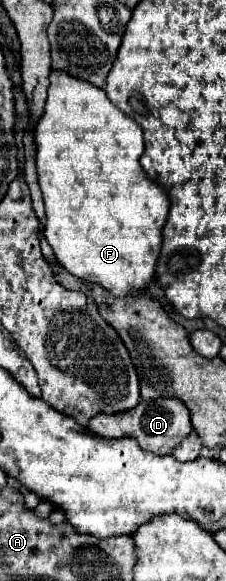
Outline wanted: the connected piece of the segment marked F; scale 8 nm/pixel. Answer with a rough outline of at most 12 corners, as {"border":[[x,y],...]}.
{"border":[[50,73],[36,125],[56,261],[148,289],[170,199],[142,129]]}

